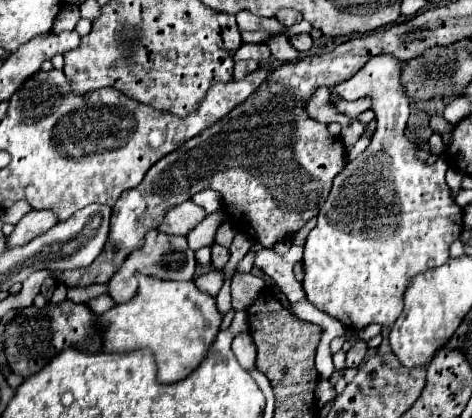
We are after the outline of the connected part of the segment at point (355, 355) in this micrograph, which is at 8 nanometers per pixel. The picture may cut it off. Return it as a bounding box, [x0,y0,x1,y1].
[346,333,367,368]

